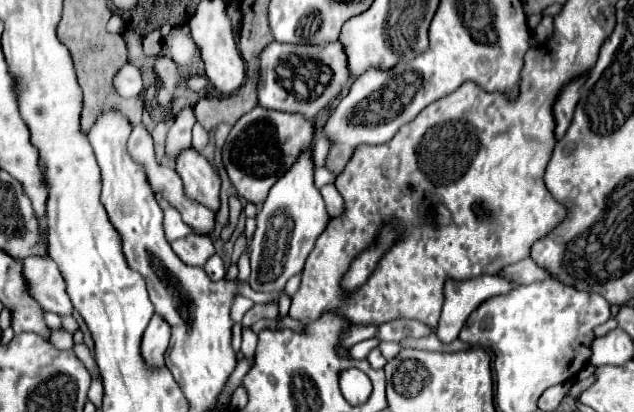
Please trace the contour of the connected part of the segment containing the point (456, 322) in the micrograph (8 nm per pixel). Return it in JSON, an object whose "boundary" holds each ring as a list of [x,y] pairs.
{"boundary":[[[485,275],[467,281],[447,281],[443,315],[437,327],[439,341],[445,345],[455,341],[471,311],[475,311],[485,299],[491,299],[493,295],[507,295],[517,287],[517,283],[511,283],[499,275]]]}

